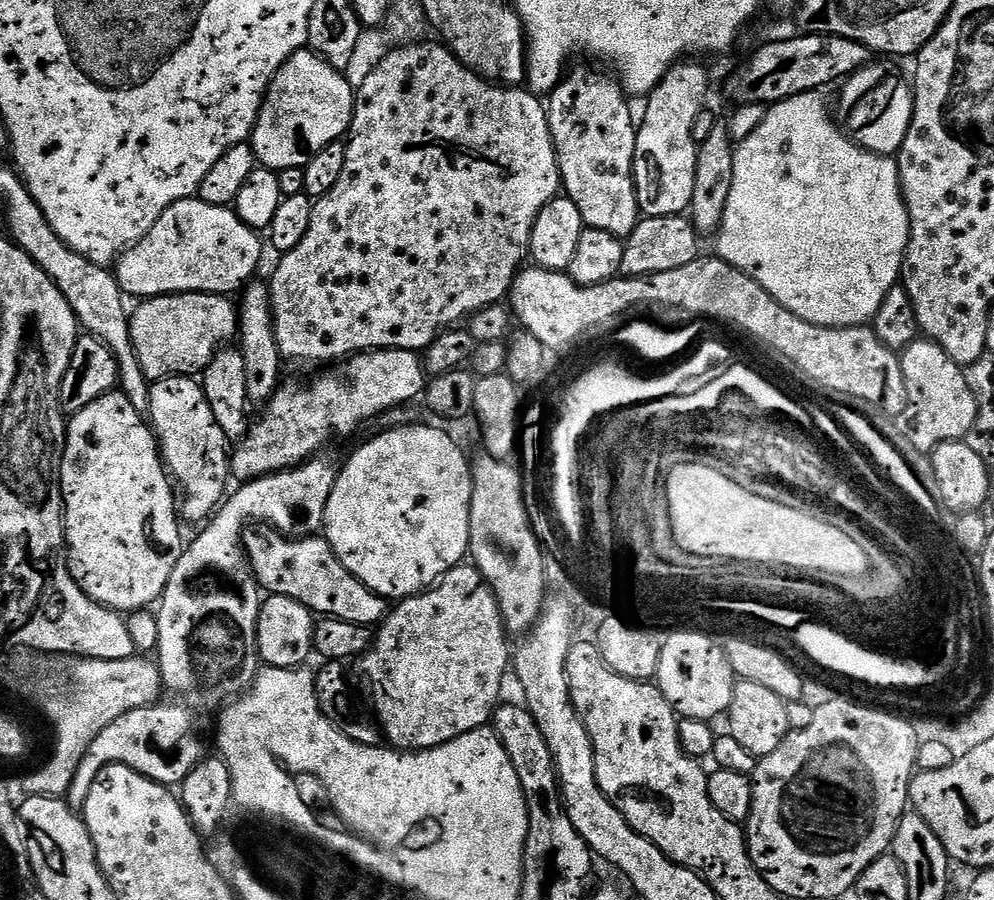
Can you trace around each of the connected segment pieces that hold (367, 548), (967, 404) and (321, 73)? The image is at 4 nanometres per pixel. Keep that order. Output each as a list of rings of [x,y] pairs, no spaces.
[[[409,423],[407,426],[392,426],[381,436],[368,440],[348,461],[344,468],[339,469],[334,490],[330,494],[330,502],[326,502],[326,514],[324,515],[323,535],[328,545],[334,550],[334,554],[354,574],[354,578],[362,581],[372,592],[383,596],[389,602],[405,600],[407,596],[419,596],[421,592],[427,592],[429,588],[439,585],[444,575],[451,568],[457,567],[469,555],[470,549],[470,502],[472,501],[472,466],[469,457],[464,457],[464,452],[443,432],[440,428],[427,428],[424,424]]]
[[[918,338],[912,345],[899,353],[900,365],[902,366],[902,378],[906,386],[906,407],[902,414],[895,417],[898,430],[902,438],[907,438],[917,449],[926,454],[931,454],[935,448],[942,446],[951,440],[964,440],[971,427],[974,426],[978,406],[975,405],[974,394],[970,392],[964,377],[965,369],[942,346],[938,346],[927,338]]]
[[[311,50],[295,52],[270,82],[250,143],[257,161],[279,174],[282,170],[304,168],[318,150],[347,137],[356,109],[354,84],[341,69],[328,64]]]

